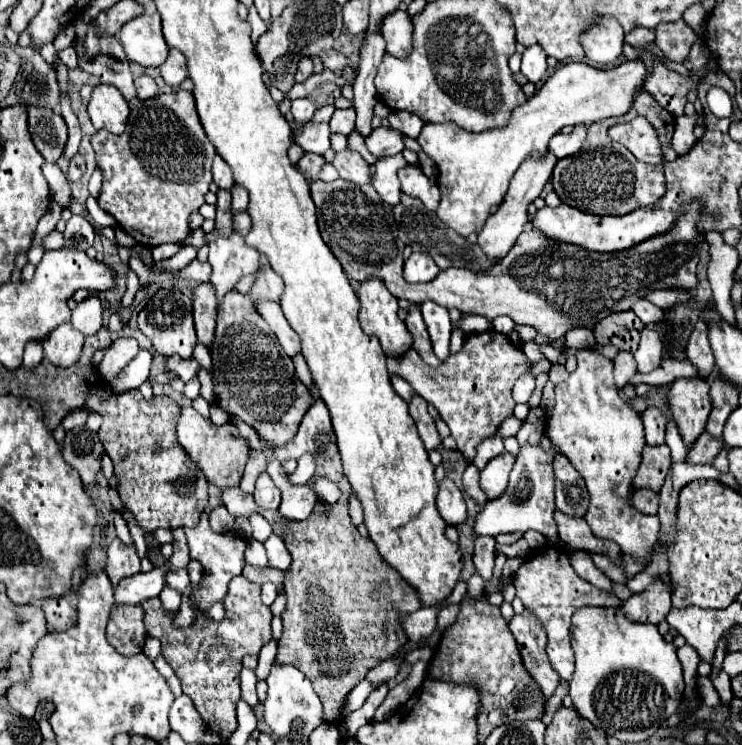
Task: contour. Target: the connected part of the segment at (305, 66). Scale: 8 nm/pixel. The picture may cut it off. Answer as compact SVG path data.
M304 57L304 59L298 63L298 71L296 71L296 83L306 81L306 79L308 79L312 73L314 73L314 69L312 69L312 59Z

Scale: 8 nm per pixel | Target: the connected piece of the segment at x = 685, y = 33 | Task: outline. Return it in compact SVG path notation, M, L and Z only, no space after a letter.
M682 19L656 27L656 45L674 63L682 63L688 57L696 39L698 35Z

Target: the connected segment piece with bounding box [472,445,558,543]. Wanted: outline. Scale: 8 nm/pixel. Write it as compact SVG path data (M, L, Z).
M524 445L516 457L514 469L510 471L510 481L506 491L492 501L486 501L482 505L482 509L476 513L474 517L474 527L472 527L472 539L480 537L480 535L500 535L500 533L524 533L528 529L540 531L550 543L558 541L558 529L556 529L556 521L552 517L554 511L554 473L552 473L552 457L540 447L540 445Z

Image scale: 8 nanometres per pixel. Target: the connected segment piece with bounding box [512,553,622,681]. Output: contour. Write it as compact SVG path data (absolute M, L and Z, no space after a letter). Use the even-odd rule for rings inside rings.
M560 553L560 557L550 559L550 561L526 559L520 565L520 569L512 575L512 583L516 587L516 597L520 597L524 607L540 619L540 623L544 625L544 629L548 633L548 657L550 657L554 671L558 669L558 675L564 681L570 681L572 671L574 671L574 653L570 649L570 631L568 631L572 613L584 605L602 605L602 607L618 609L622 605L622 601L614 593L600 591L594 585L580 579L574 573L572 565L564 553Z

